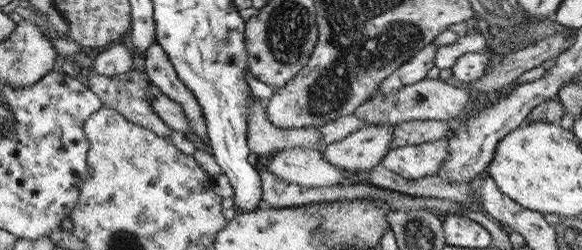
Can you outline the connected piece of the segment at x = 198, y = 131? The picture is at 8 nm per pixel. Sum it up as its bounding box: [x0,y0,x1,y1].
[145,43,209,150]

